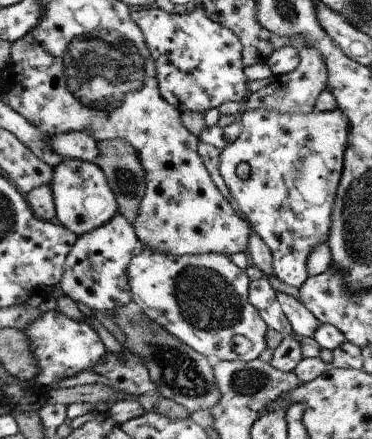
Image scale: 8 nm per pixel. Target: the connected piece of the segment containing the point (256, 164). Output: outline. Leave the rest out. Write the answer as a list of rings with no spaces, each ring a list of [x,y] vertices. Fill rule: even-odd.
[[[260,109],[243,110],[240,124],[242,132],[234,143],[221,151],[219,173],[230,190],[238,209],[246,215],[247,223],[270,249],[272,270],[280,282],[300,289],[308,279],[307,263],[310,253],[327,243],[332,225],[332,211],[336,193],[344,171],[347,149],[348,121],[340,109],[320,113],[280,113]],[[240,163],[250,165],[250,177],[244,181],[236,175]]]

